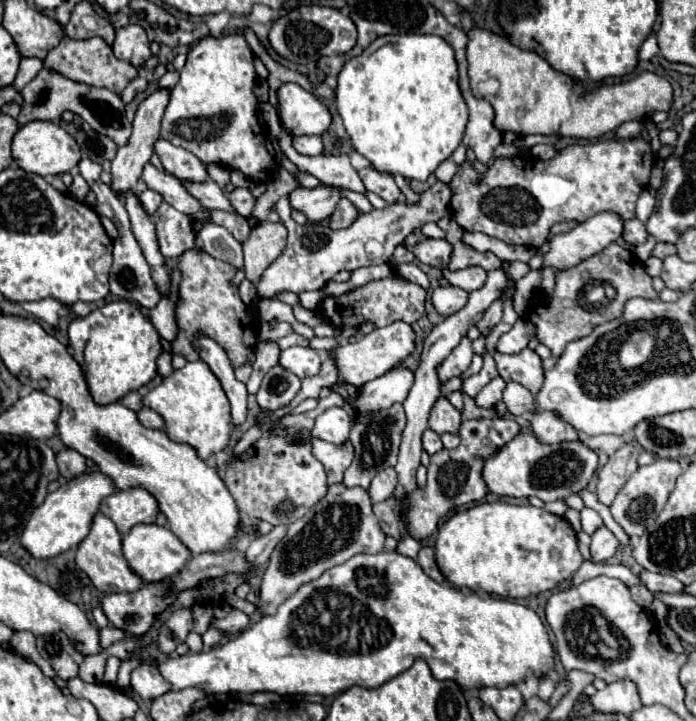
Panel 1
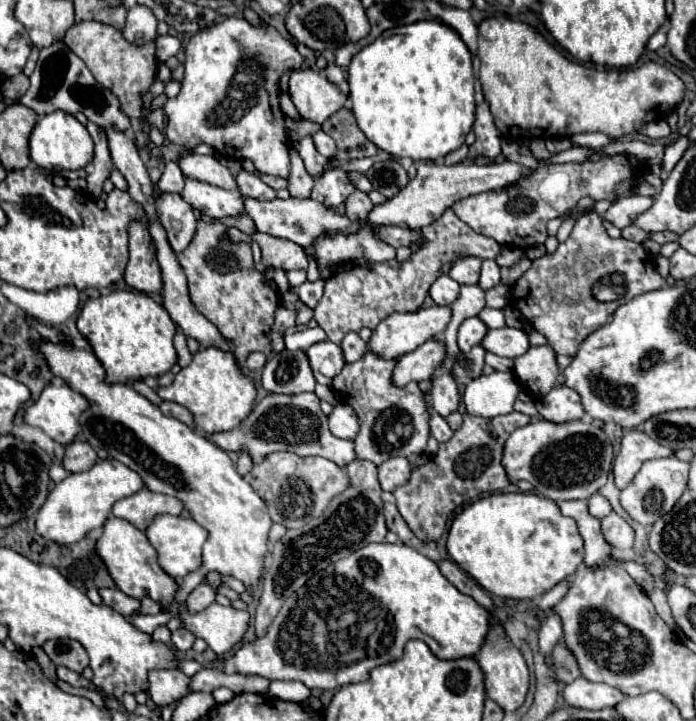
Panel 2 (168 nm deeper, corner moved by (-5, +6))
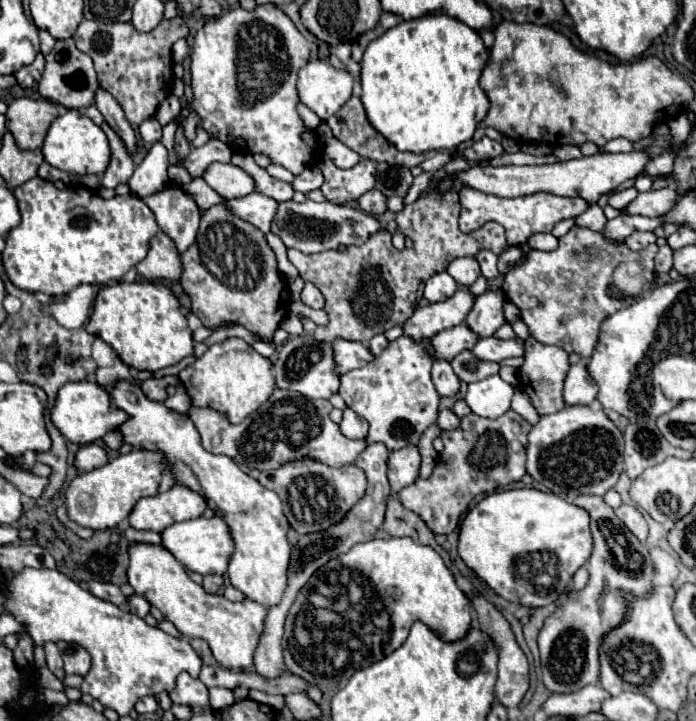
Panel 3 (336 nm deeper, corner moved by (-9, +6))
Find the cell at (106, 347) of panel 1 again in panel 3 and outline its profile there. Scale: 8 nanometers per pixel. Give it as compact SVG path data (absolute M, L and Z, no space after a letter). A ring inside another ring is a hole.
M144 280L132 284L118 282L116 286L104 286L98 292L86 330L110 344L126 366L156 372L194 354L192 332L178 306L178 300L164 284Z

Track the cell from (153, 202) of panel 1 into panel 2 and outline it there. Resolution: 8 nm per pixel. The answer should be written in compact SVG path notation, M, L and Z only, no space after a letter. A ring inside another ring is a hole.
M168 162L168 164L164 166L162 178L158 180L158 186L160 186L162 192L182 192L184 180L186 180L186 178L184 178L178 162Z

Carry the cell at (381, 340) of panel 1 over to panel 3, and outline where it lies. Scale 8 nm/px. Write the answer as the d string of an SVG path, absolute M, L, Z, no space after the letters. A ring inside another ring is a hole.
M460 288L446 302L416 308L414 314L408 318L408 322L402 324L404 334L408 334L408 338L416 338L416 342L428 340L442 330L462 324L472 304L474 296L466 288Z

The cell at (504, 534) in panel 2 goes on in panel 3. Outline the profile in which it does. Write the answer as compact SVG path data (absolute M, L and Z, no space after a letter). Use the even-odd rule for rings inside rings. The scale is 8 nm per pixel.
M516 488L486 496L466 514L458 536L458 554L464 564L474 570L496 594L508 602L516 602L528 608L540 608L556 602L558 596L566 592L572 574L586 564L590 552L592 536L588 528L588 512L568 504L564 498L552 492L540 492L534 488Z

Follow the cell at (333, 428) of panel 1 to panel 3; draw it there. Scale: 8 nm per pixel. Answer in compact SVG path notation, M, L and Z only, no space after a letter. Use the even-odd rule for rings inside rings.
M350 408L344 410L344 418L340 422L340 430L346 438L356 438L356 440L364 440L366 432L368 432L368 422L364 418L358 416L356 412L352 412Z

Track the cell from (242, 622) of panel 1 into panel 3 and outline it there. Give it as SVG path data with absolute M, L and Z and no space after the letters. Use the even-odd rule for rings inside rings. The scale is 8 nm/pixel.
M134 542L128 548L130 566L128 582L136 594L144 596L152 606L156 606L166 620L170 620L186 638L202 638L208 642L214 658L226 668L248 668L252 666L252 656L262 634L262 624L266 608L252 602L228 602L224 596L206 594L204 588L190 580L182 564L158 544Z

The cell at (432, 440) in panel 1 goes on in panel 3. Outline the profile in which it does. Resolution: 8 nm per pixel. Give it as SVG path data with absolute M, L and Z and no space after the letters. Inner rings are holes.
M440 410L436 424L440 430L454 430L456 426L460 426L460 418L452 410Z

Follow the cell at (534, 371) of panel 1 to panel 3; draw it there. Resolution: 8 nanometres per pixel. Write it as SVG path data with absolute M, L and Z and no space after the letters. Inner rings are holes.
M534 338L526 340L526 352L524 352L524 364L520 366L520 390L524 390L530 398L538 414L554 414L556 410L562 410L566 404L562 400L562 384L568 374L568 354L558 346L546 346L536 342Z

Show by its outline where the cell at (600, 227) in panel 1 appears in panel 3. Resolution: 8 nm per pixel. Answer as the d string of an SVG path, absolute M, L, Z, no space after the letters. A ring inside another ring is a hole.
M672 188L650 190L644 194L638 194L636 200L632 200L622 212L624 214L638 214L638 216L662 216L674 206L676 196L678 194Z

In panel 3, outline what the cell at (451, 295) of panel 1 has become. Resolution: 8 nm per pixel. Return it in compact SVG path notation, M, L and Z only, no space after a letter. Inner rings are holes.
M440 272L434 274L424 288L424 298L428 302L444 302L448 300L454 292L458 290L458 282L448 274L448 272Z

